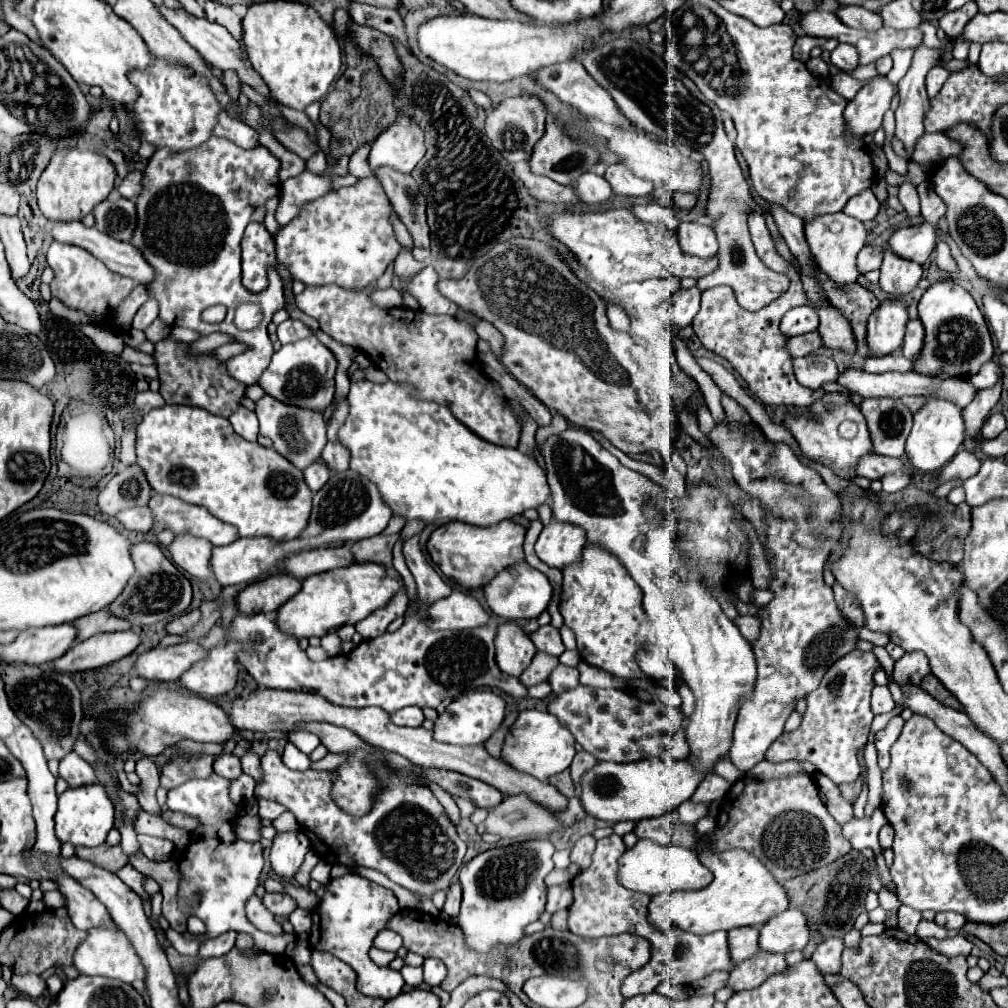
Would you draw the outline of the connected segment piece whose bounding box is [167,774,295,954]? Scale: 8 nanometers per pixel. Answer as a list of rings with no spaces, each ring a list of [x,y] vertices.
[[[211,774],[209,778],[191,778],[181,786],[175,786],[167,794],[167,808],[183,812],[199,820],[199,826],[191,832],[191,842],[179,862],[181,886],[179,886],[179,908],[197,916],[207,924],[207,938],[219,936],[227,930],[245,932],[253,936],[255,946],[269,954],[281,954],[285,946],[295,938],[291,934],[263,938],[263,934],[245,918],[245,902],[255,894],[263,870],[263,846],[245,842],[237,836],[235,824],[241,812],[241,804],[235,804],[229,796],[231,780]]]

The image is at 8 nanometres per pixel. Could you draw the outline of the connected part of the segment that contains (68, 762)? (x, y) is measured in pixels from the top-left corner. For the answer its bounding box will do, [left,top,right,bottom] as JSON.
[59,752,95,788]

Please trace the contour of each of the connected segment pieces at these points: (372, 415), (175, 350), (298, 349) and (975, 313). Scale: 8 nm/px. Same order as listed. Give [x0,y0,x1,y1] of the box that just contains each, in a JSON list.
[[339,380,549,526],[155,336,245,418],[259,336,337,412],[915,280,993,378]]

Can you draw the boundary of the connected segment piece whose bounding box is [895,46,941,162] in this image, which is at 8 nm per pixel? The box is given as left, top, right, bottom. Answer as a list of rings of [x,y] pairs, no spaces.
[[[919,46],[915,50],[915,56],[913,56],[913,62],[911,62],[911,68],[909,72],[899,80],[899,96],[901,96],[901,104],[895,112],[895,118],[897,118],[897,126],[895,126],[895,136],[903,142],[905,146],[905,152],[907,152],[907,160],[913,162],[913,154],[915,154],[915,148],[917,148],[917,142],[923,138],[925,134],[925,126],[923,126],[923,116],[927,112],[927,92],[925,92],[925,76],[927,72],[941,60],[941,52],[939,50],[931,50],[931,48],[925,48],[925,46]]]

